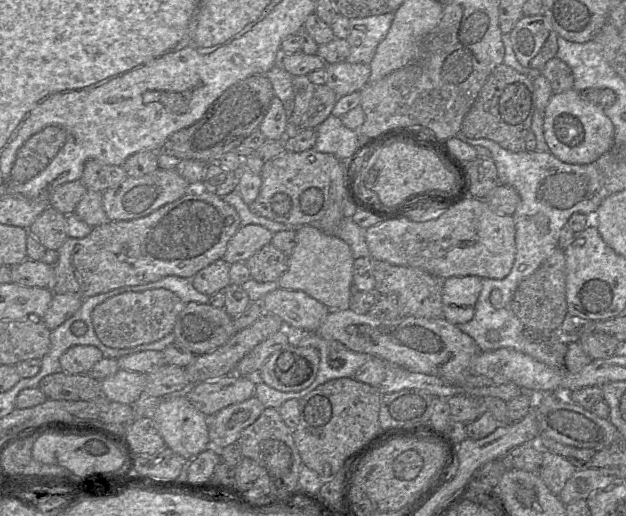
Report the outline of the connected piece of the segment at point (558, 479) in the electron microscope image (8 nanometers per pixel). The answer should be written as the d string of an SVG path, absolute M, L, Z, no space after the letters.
M544 451L538 475L549 490L558 496L567 480L576 471L577 468L562 456L550 451Z

